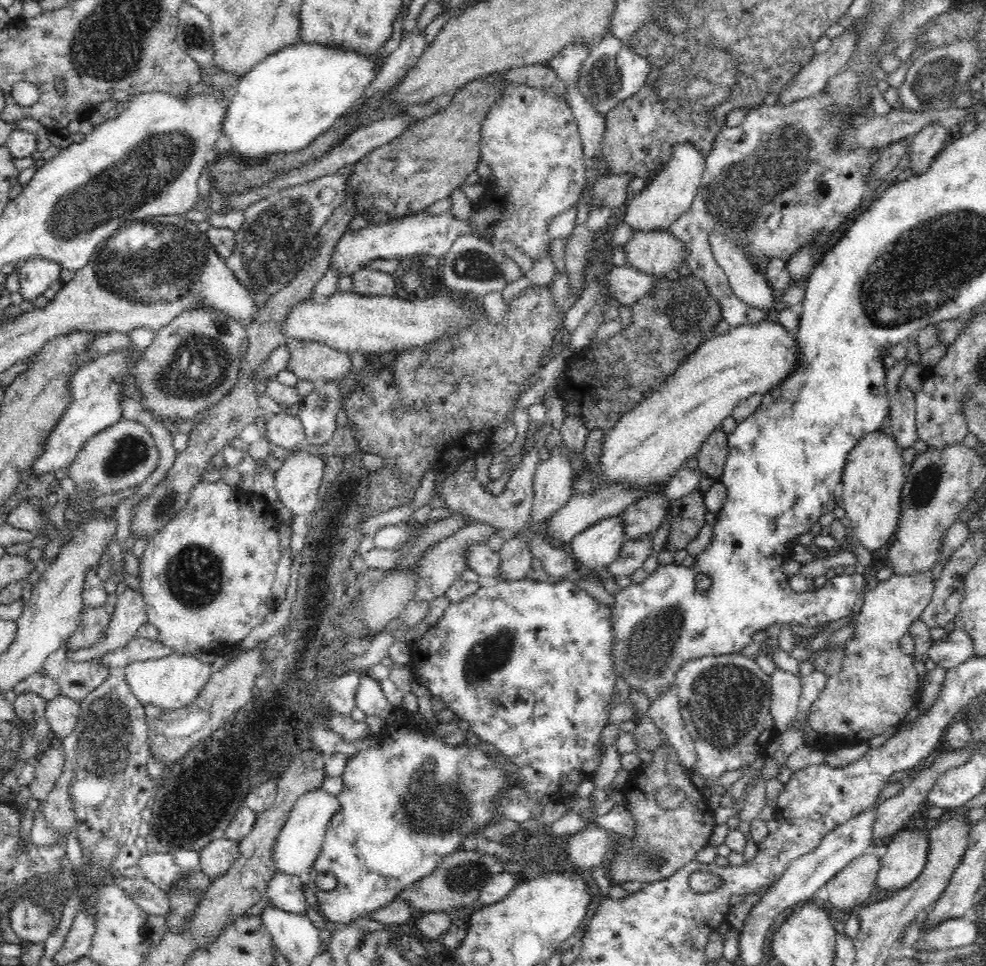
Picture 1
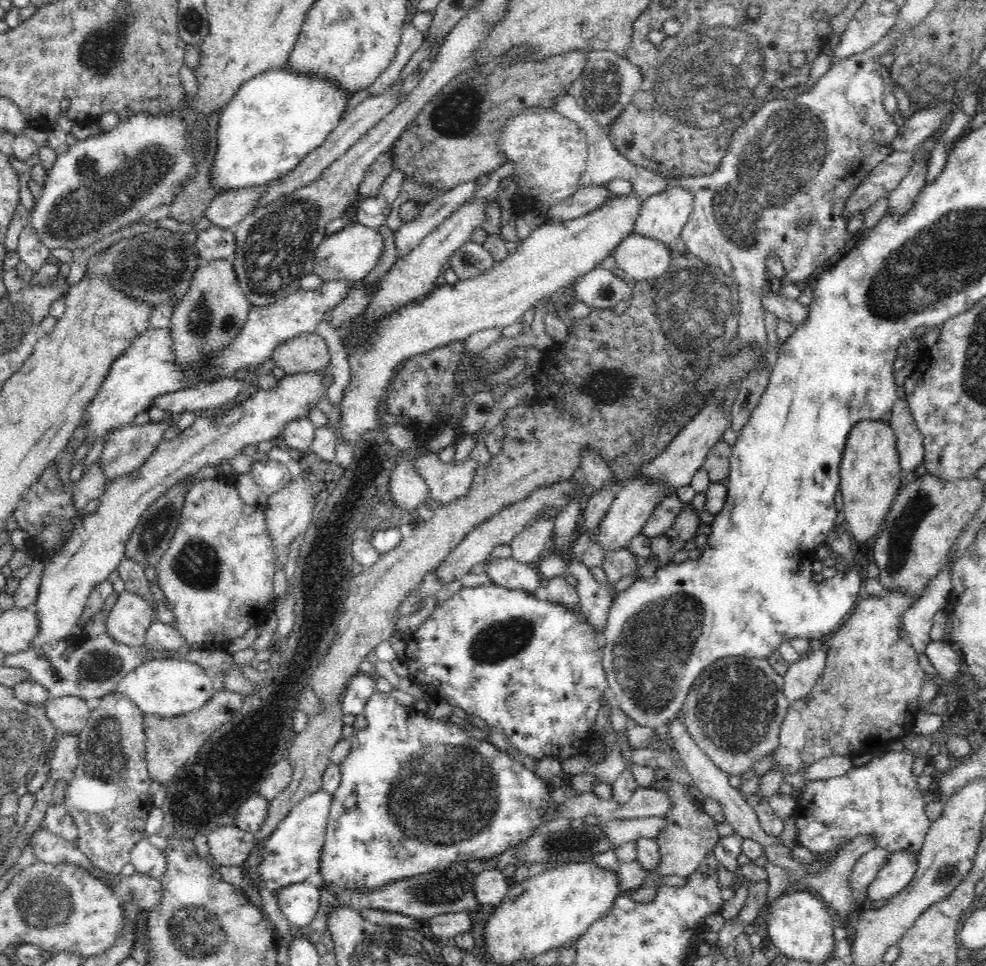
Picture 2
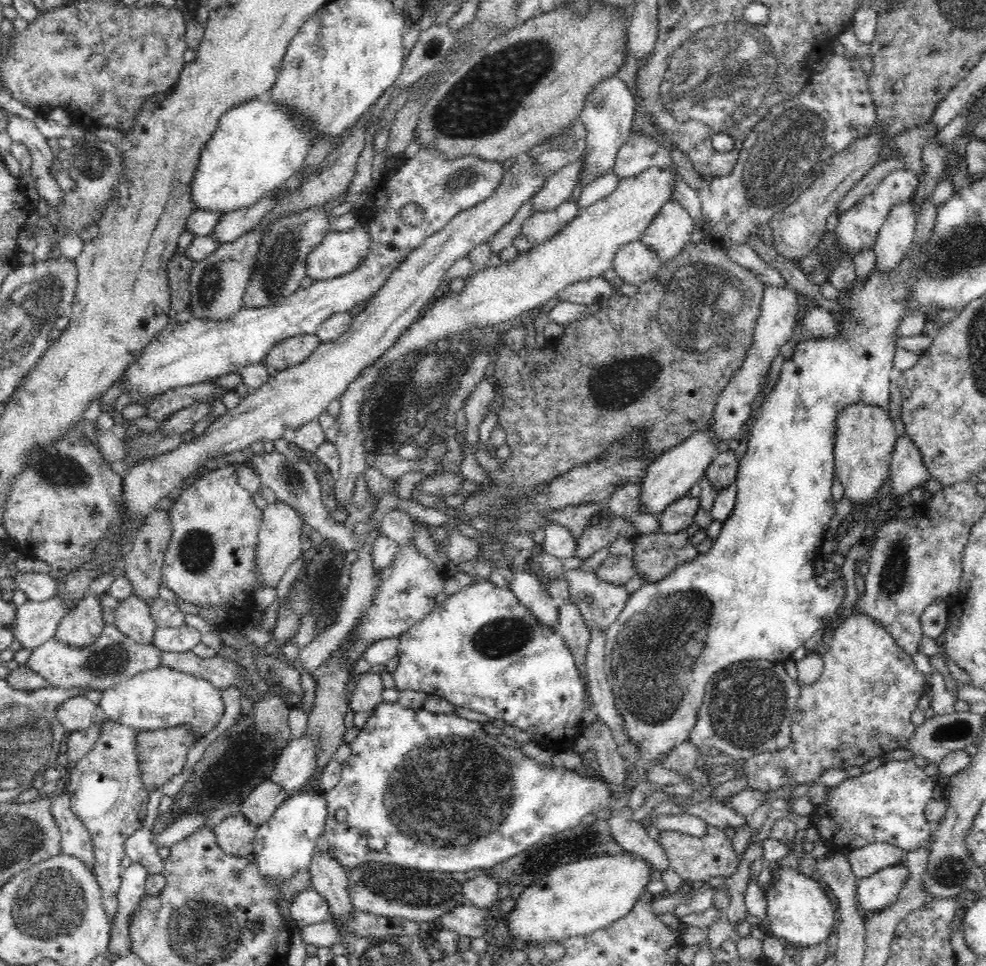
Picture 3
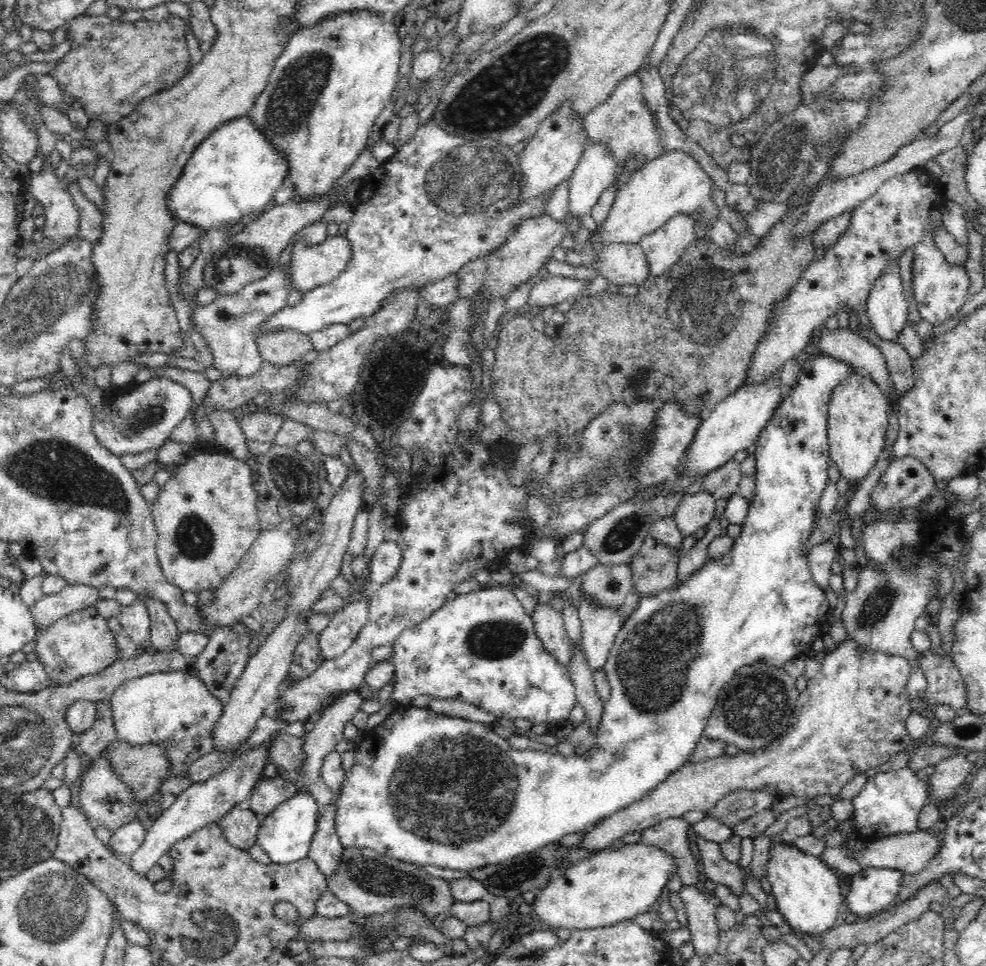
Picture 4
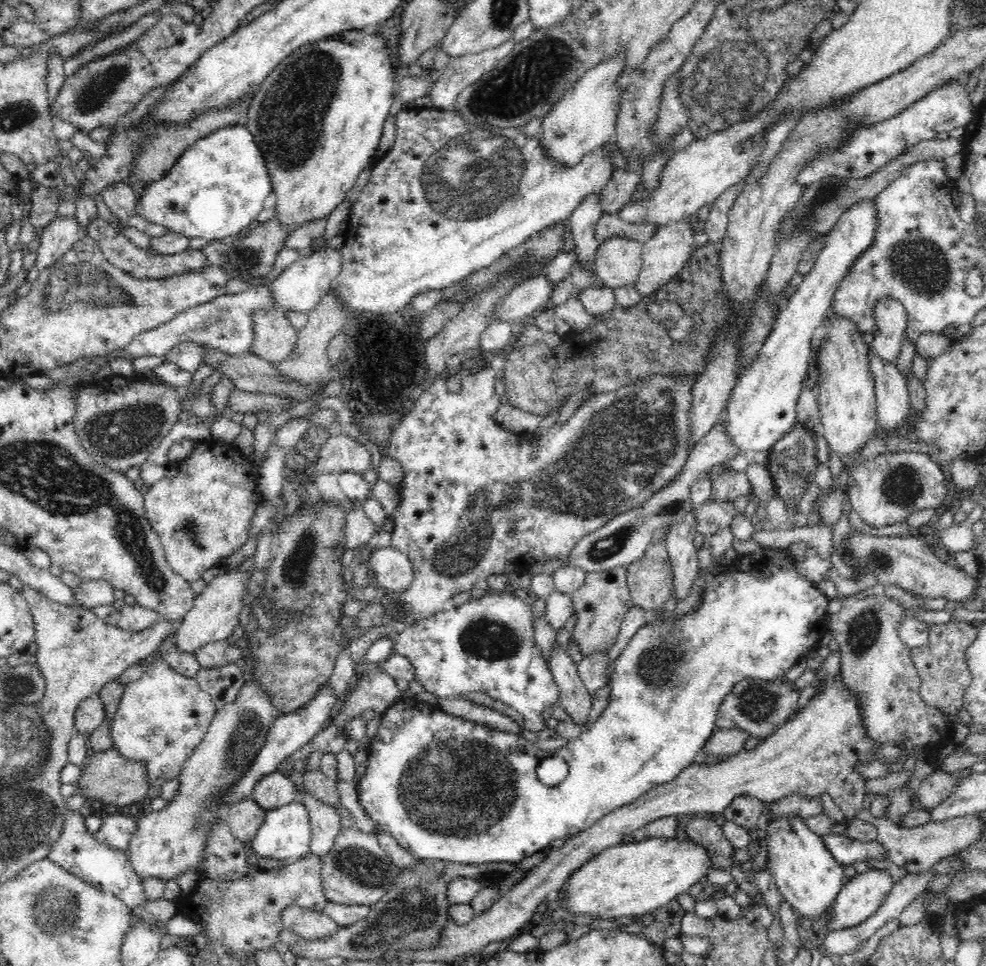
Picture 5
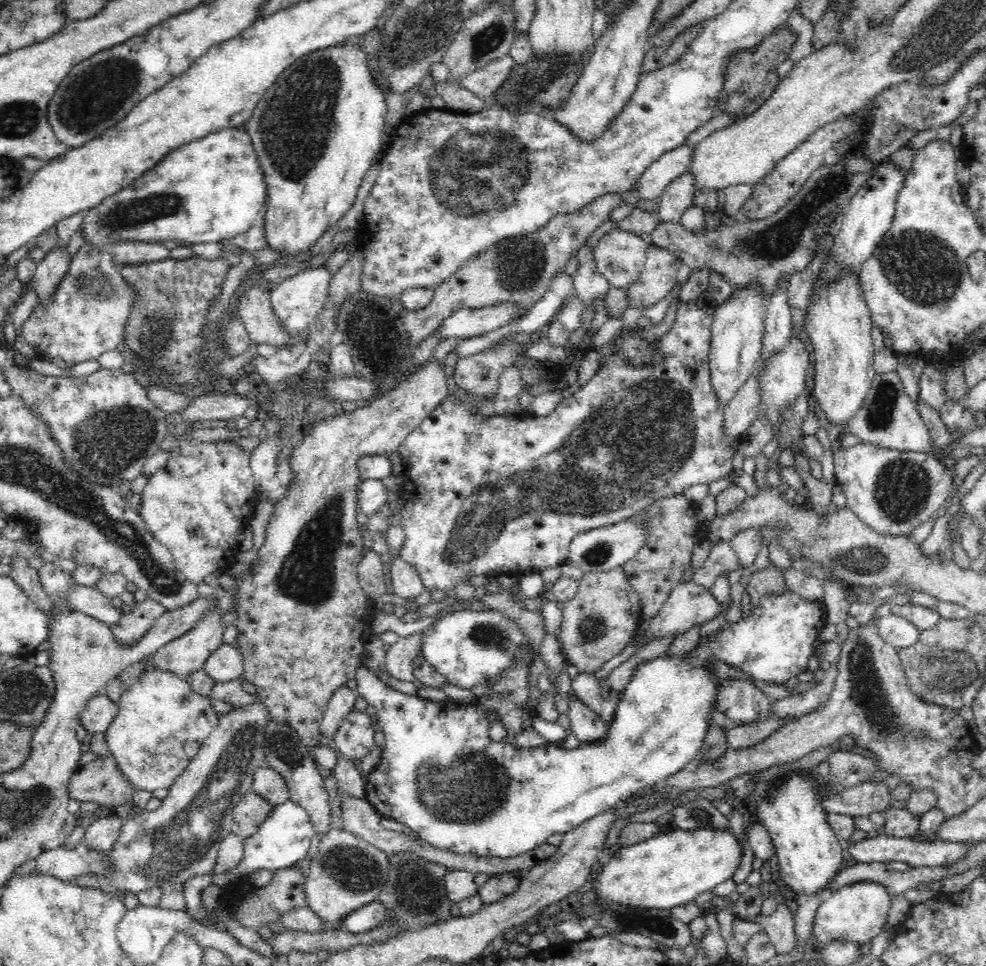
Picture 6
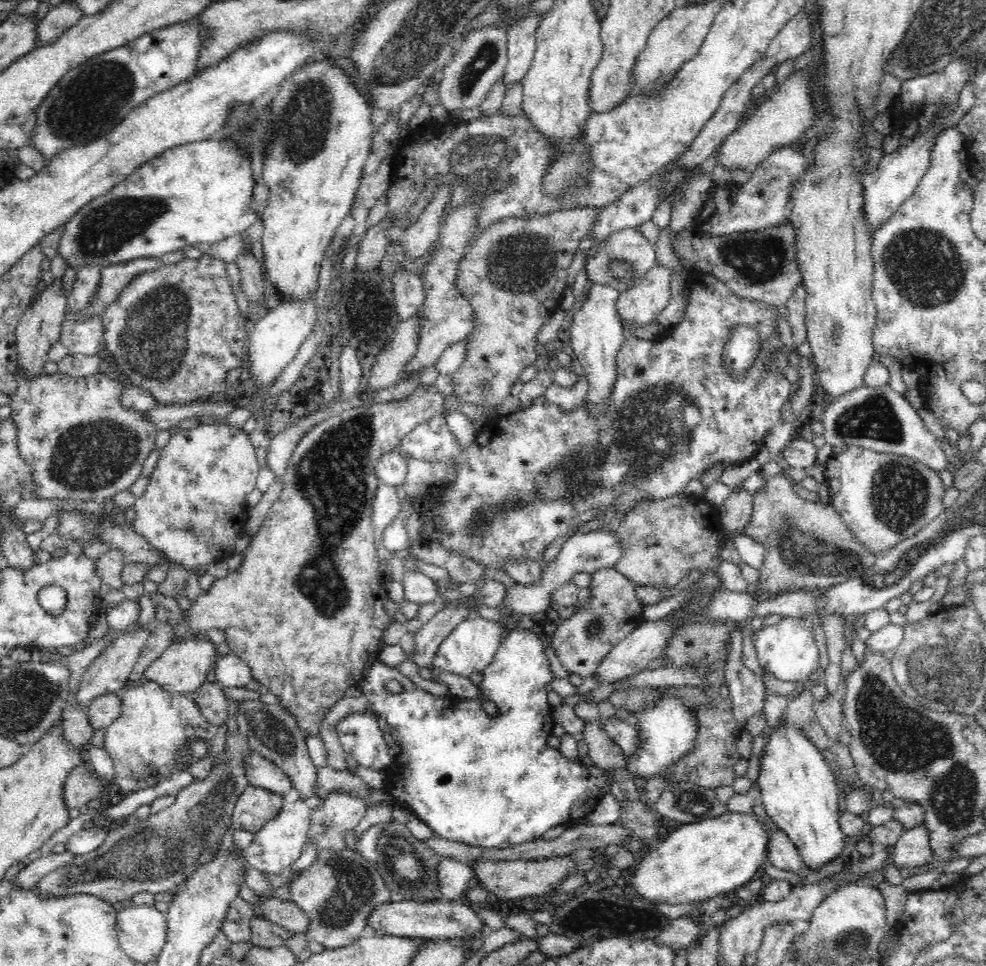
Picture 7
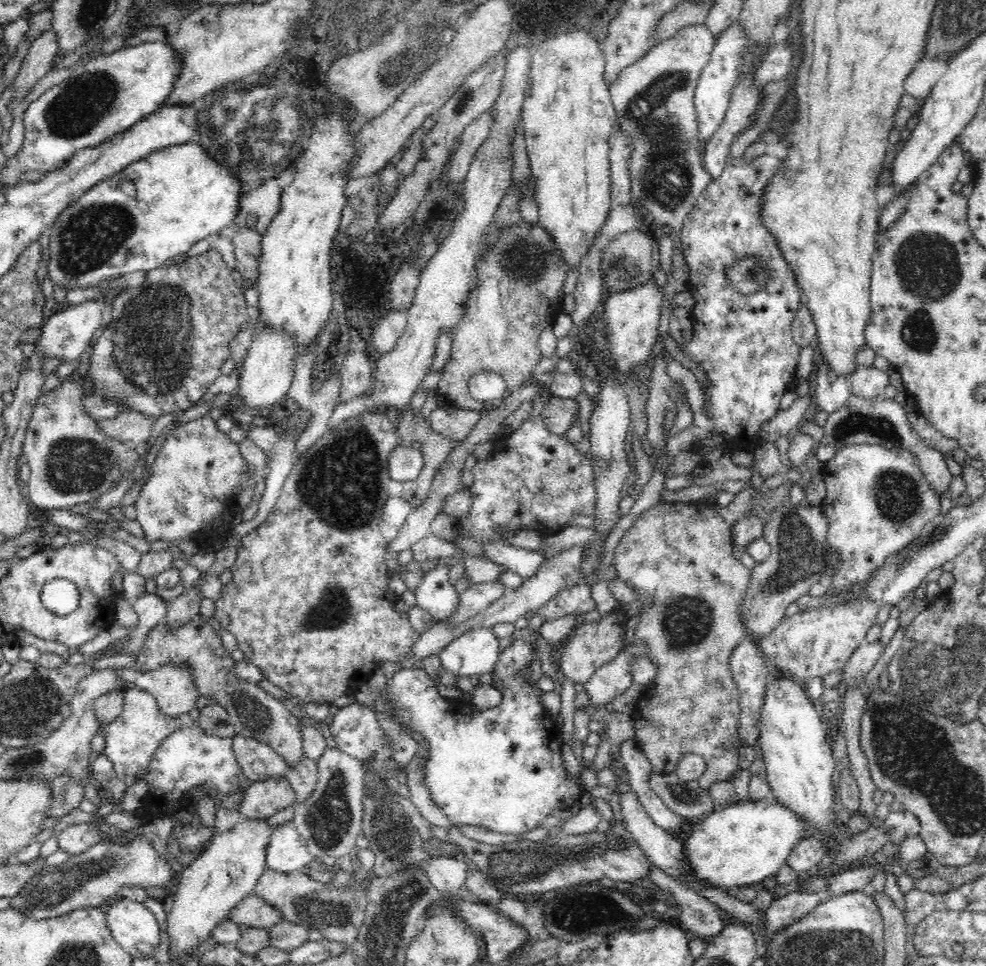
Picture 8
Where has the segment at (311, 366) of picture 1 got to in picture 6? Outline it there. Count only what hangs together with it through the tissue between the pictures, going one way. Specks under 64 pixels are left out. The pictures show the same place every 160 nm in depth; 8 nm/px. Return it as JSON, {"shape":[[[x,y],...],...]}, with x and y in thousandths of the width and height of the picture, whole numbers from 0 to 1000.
{"shape":[[[262,295],[247,299],[242,308],[241,324],[256,357],[276,356],[285,361],[292,354],[294,348],[278,324],[273,301]]]}

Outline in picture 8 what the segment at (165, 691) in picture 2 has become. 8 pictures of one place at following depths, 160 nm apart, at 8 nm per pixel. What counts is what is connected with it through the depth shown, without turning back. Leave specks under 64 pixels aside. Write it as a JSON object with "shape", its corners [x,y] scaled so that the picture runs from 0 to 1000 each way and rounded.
{"shape":[[[137,709],[128,710],[125,719],[127,726],[124,740],[121,740],[116,747],[105,751],[106,775],[104,781],[115,789],[120,805],[128,814],[134,814],[140,807],[147,807],[152,789],[164,770],[164,766],[170,764],[181,754],[191,752],[196,747],[192,741],[180,744],[165,739],[156,720]]]}

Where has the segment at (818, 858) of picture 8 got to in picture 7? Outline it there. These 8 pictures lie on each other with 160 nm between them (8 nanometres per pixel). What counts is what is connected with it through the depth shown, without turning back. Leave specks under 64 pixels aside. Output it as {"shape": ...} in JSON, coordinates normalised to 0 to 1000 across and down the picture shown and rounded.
{"shape":[[[776,853],[779,862],[778,880],[779,890],[791,901],[807,903],[815,895],[815,887],[811,887],[806,874],[788,855]]]}

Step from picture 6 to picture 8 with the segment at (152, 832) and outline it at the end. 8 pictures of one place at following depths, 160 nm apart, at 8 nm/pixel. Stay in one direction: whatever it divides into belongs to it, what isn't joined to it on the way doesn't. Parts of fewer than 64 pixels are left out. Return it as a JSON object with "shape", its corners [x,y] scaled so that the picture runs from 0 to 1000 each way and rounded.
{"shape":[[[144,863],[141,866],[137,866],[131,873],[128,872],[128,874],[105,872],[102,870],[99,872],[99,874],[93,876],[93,878],[90,878],[88,882],[82,883],[81,885],[73,885],[71,890],[65,892],[65,894],[61,894],[59,898],[55,898],[51,901],[43,901],[41,905],[37,905],[37,907],[34,907],[34,909],[32,909],[32,911],[26,915],[26,917],[22,917],[22,921],[18,923],[18,928],[11,930],[10,937],[12,937],[14,941],[20,943],[20,945],[26,947],[26,949],[34,949],[37,952],[57,950],[62,949],[64,946],[69,946],[71,943],[82,941],[83,939],[101,939],[102,936],[110,934],[112,930],[121,930],[124,919],[132,919],[137,917],[138,919],[149,920],[152,923],[154,923],[156,919],[158,919],[160,922],[164,922],[168,915],[173,912],[178,913],[178,911],[176,901],[174,900],[174,896],[172,896],[170,888],[168,888],[168,886],[162,886],[156,877],[154,877],[154,872],[148,869],[148,866],[144,865]]]}

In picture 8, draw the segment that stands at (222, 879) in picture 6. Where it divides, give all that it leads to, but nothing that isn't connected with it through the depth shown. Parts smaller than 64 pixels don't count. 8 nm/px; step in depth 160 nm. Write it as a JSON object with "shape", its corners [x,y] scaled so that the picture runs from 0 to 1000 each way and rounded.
{"shape":[[[297,850],[281,854],[270,877],[270,898],[286,904],[302,903],[314,895],[318,886],[304,872]]]}

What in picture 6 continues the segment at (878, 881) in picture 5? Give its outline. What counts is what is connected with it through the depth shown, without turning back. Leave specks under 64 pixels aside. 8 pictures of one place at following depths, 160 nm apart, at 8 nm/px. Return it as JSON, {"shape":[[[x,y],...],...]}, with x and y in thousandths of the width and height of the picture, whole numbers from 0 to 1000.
{"shape":[[[872,912],[847,921],[829,940],[824,961],[826,975],[840,977],[844,974],[864,974],[874,979],[897,963],[905,932],[899,918],[890,913]]]}

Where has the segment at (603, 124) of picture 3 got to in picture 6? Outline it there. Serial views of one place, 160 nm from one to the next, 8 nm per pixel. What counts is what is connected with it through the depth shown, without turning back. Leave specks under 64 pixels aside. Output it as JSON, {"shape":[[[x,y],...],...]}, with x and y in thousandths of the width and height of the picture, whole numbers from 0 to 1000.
{"shape":[[[592,253],[588,259],[582,263],[585,267],[586,277],[581,286],[582,304],[592,314],[592,321],[602,317],[602,308],[613,306],[620,294],[613,288],[602,270],[602,259],[600,255]]]}

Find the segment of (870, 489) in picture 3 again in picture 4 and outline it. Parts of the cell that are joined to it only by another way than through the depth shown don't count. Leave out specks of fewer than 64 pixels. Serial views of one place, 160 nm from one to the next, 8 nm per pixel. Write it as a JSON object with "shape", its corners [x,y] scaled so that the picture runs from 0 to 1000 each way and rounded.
{"shape":[[[869,383],[844,406],[840,418],[838,446],[841,455],[841,474],[848,479],[852,491],[861,497],[864,506],[868,499],[876,498],[899,460],[899,443],[904,428],[901,412],[884,391]]]}

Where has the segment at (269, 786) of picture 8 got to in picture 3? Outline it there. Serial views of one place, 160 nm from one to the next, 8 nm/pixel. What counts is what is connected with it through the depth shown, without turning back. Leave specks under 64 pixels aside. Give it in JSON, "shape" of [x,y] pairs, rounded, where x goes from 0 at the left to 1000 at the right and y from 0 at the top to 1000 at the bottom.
{"shape":[[[234,844],[227,847],[216,858],[219,872],[231,885],[252,887],[257,883],[261,856],[254,853],[247,844]]]}

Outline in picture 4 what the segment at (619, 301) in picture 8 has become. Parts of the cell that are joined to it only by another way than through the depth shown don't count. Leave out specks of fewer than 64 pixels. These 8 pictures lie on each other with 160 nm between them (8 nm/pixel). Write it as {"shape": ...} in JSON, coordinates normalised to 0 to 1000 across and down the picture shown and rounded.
{"shape":[[[699,222],[684,223],[674,231],[648,252],[663,287],[683,276],[706,247],[705,229]]]}

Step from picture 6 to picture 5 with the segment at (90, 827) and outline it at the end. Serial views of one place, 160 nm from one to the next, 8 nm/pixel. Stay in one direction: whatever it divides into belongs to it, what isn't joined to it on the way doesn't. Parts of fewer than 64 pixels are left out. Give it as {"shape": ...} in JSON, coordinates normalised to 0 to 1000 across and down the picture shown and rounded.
{"shape":[[[121,839],[112,840],[104,848],[100,860],[95,864],[102,873],[128,882],[134,865],[136,865],[138,853],[139,849],[135,846],[127,845]]]}

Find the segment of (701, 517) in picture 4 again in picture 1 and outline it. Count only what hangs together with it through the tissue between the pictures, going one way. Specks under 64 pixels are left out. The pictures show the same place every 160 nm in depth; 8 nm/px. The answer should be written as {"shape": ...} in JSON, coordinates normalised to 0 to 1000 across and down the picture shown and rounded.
{"shape":[[[671,511],[653,513],[639,521],[628,531],[635,557],[638,559],[665,551],[680,526],[681,518]]]}

